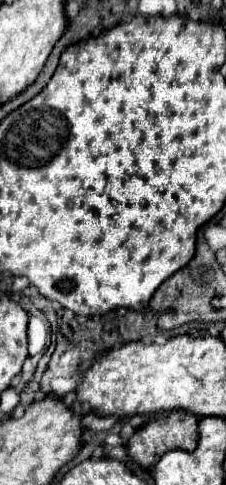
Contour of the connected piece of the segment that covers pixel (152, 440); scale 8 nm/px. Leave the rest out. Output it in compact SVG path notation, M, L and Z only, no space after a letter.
M182 410L160 414L130 436L128 454L142 468L150 468L156 464L156 442L158 460L174 448L192 452L198 446L198 422L200 416Z

